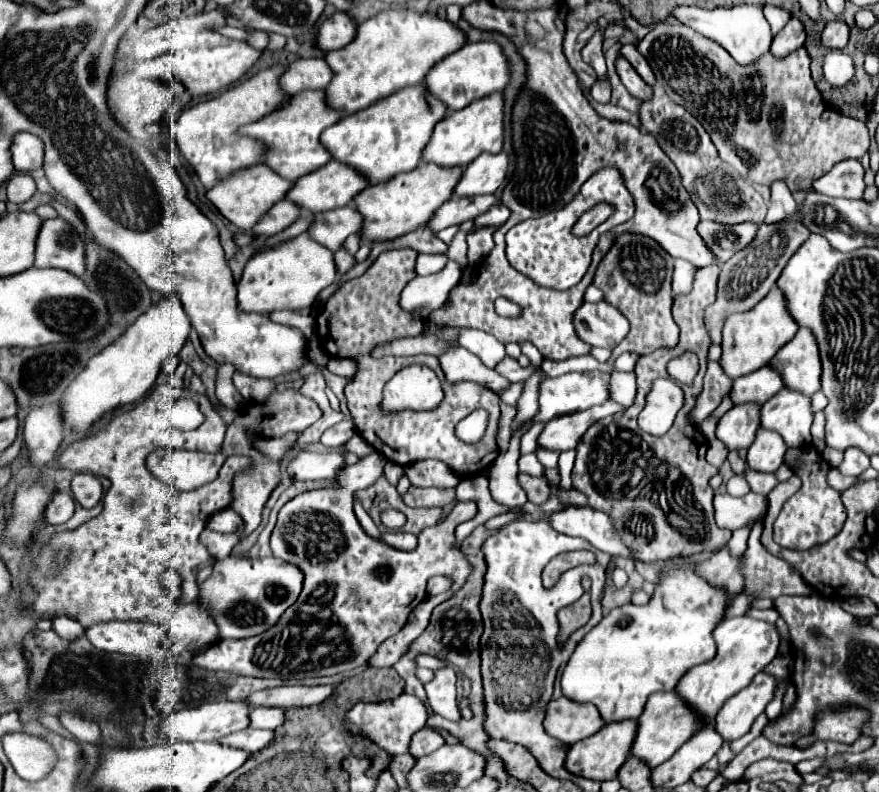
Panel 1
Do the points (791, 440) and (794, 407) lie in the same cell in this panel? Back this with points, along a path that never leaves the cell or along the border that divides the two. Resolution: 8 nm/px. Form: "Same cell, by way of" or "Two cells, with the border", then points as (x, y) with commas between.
Same cell, by way of (795, 424)

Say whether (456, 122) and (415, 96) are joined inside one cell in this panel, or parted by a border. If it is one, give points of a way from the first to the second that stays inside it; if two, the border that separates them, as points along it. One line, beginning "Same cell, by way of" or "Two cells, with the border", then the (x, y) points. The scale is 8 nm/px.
Two cells, with the border (421, 162), (422, 152), (431, 138), (433, 129), (448, 113)

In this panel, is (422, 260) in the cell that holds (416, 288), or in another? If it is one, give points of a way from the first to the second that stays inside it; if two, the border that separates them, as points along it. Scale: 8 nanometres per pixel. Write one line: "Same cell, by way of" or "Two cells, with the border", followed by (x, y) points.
Two cells, with the border (416, 276), (427, 276), (432, 275), (433, 273), (438, 273), (439, 271), (441, 271), (441, 269), (443, 269), (443, 267), (445, 267), (448, 261)

